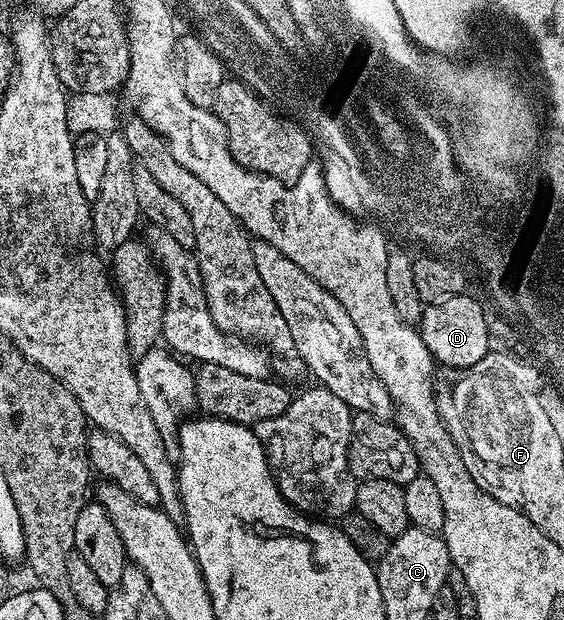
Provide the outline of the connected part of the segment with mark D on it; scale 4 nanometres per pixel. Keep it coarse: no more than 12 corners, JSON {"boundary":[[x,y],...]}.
{"boundary":[[468,294],[422,309],[417,331],[436,365],[487,356],[487,313]]}

